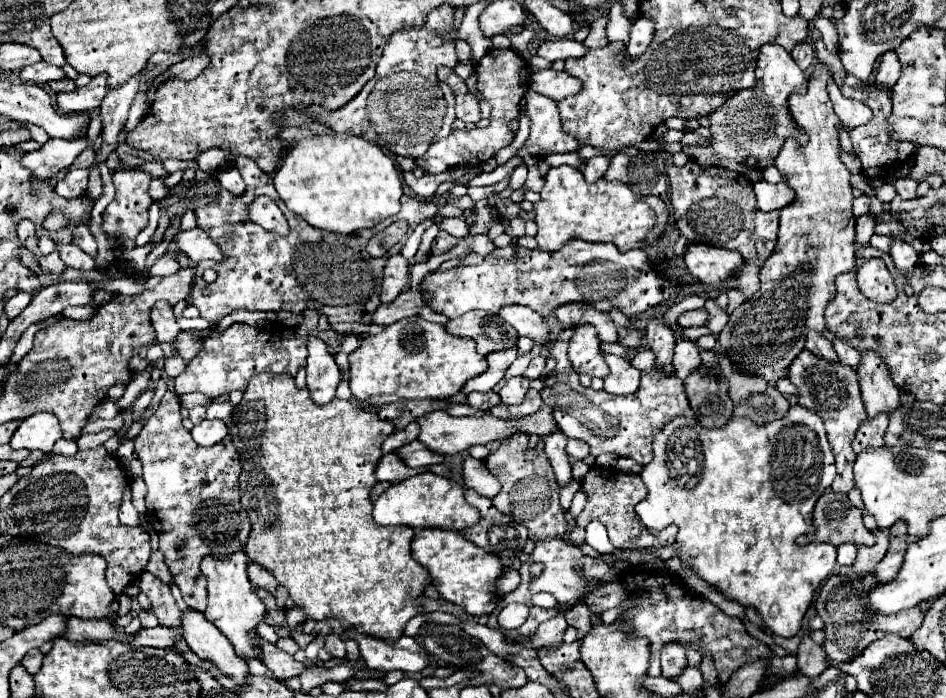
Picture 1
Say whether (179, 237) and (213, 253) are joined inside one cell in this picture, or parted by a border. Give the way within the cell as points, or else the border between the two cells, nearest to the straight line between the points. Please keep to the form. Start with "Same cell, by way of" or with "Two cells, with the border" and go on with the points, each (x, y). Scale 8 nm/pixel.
Same cell, by way of (196, 246)

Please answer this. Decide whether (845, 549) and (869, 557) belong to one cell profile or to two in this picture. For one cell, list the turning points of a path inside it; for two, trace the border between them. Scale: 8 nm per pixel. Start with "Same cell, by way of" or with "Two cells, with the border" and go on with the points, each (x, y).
Two cells, with the border (838, 566), (851, 566), (852, 564), (854, 564), (857, 558), (858, 547)

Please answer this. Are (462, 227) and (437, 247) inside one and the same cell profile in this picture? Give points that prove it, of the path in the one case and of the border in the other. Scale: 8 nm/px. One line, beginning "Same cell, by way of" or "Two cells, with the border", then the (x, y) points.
Two cells, with the border (441, 230), (445, 230), (446, 232), (448, 232), (448, 234), (451, 234), (452, 236), (455, 236), (459, 239)

